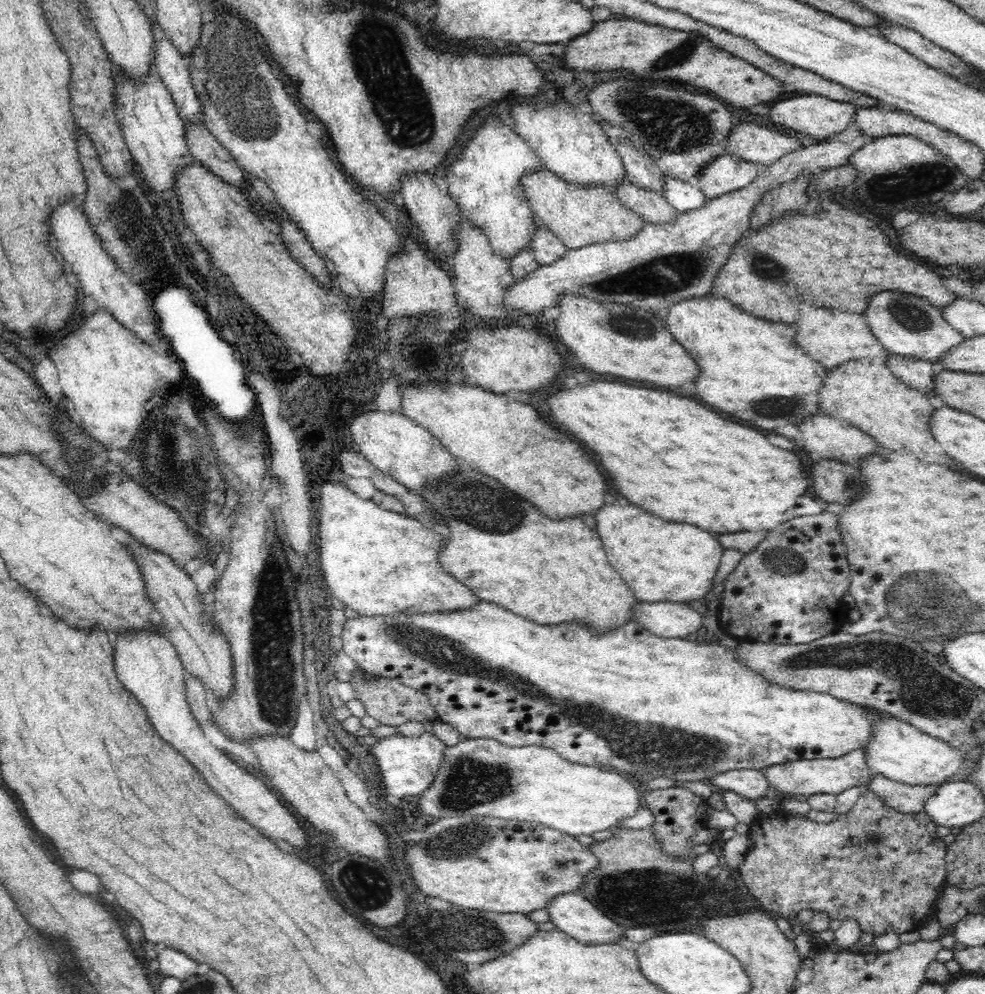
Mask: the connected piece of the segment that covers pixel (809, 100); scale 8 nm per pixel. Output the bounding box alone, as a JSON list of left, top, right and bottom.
[769,94,857,140]

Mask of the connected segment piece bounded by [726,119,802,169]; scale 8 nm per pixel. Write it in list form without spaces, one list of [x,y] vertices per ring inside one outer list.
[[[746,119],[731,126],[726,152],[745,161],[761,164],[765,169],[785,154],[802,147],[797,137],[770,130]]]

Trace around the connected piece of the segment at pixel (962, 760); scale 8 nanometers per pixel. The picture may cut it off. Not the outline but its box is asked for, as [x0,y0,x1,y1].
[863,715,966,786]

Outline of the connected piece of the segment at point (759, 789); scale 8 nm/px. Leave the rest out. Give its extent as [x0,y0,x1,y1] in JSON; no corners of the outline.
[708,770,768,799]

